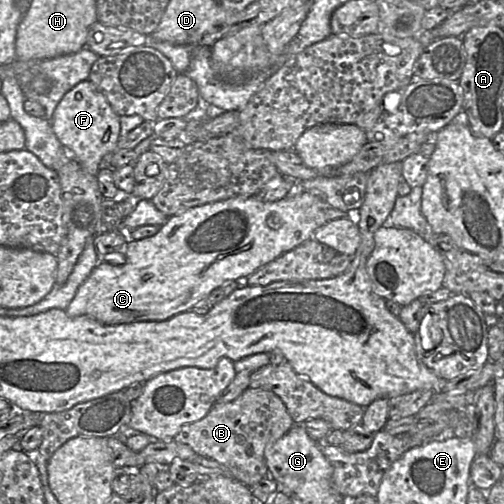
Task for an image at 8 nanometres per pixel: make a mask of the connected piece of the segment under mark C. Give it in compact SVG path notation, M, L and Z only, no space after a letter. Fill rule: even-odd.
M296 183L295 186L297 187L295 187L291 195L275 202L264 202L259 200L256 196L235 197L193 207L179 215L169 217L155 235L141 240L128 240L123 248L123 256L125 256L123 265L112 265L105 262L99 262L89 277L79 287L73 300L64 311L69 317L90 316L105 325L119 325L143 321L165 321L180 313L192 311L193 307L198 302L207 297L216 288L228 281L235 281L238 285L242 281L246 281L247 277L258 269L313 238L314 232L327 222L325 210L329 206L327 206L319 196L299 189L298 183Z

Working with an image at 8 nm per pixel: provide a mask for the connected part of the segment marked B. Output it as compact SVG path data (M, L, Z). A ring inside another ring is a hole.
M247 388L240 396L227 403L215 403L209 413L202 419L184 425L174 440L188 445L198 455L210 458L229 469L232 478L252 487L268 474L265 460L265 448L283 435L294 425L284 402L274 392L259 388Z

